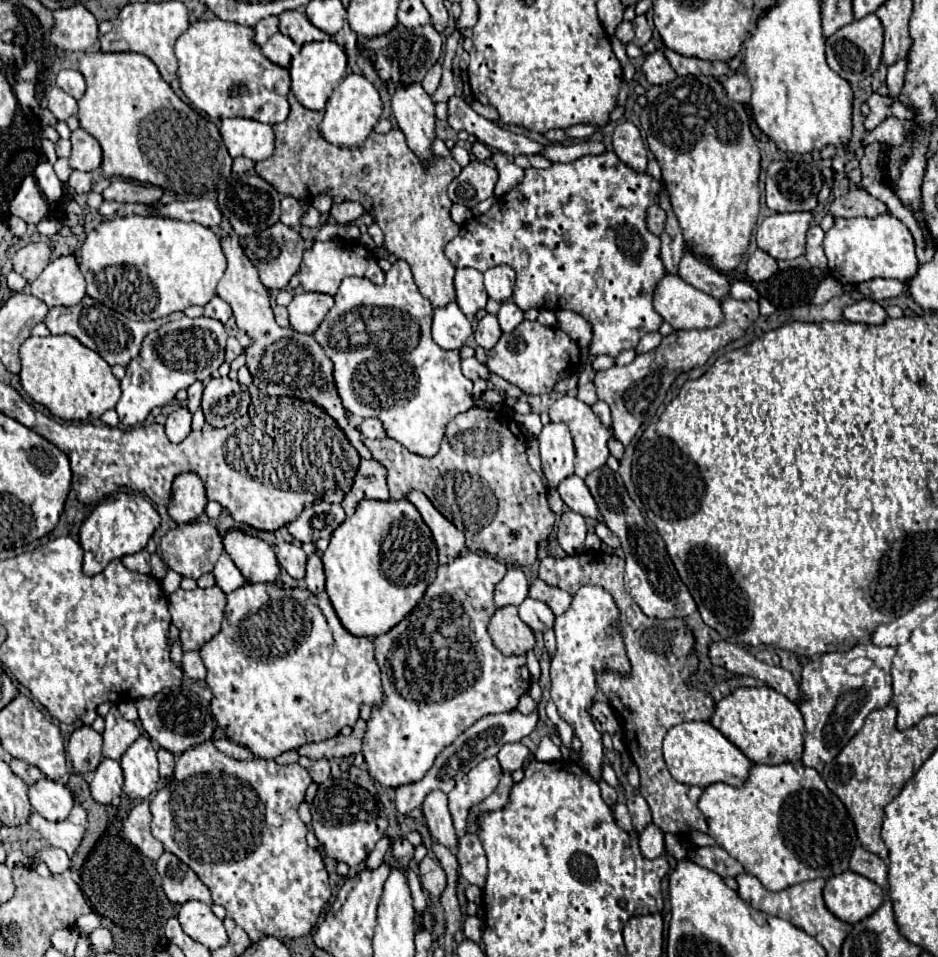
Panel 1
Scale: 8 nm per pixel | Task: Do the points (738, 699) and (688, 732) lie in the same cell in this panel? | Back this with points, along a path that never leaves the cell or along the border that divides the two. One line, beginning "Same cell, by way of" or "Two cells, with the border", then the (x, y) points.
Two cells, with the border (709, 722), (724, 737), (727, 737), (734, 743), (753, 764)

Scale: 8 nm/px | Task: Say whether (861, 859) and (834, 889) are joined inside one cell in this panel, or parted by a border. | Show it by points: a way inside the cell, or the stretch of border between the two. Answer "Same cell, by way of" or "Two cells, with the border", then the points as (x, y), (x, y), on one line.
Two cells, with the border (849, 870), (854, 871), (858, 875), (863, 875), (876, 883), (876, 885), (879, 885), (887, 896)

